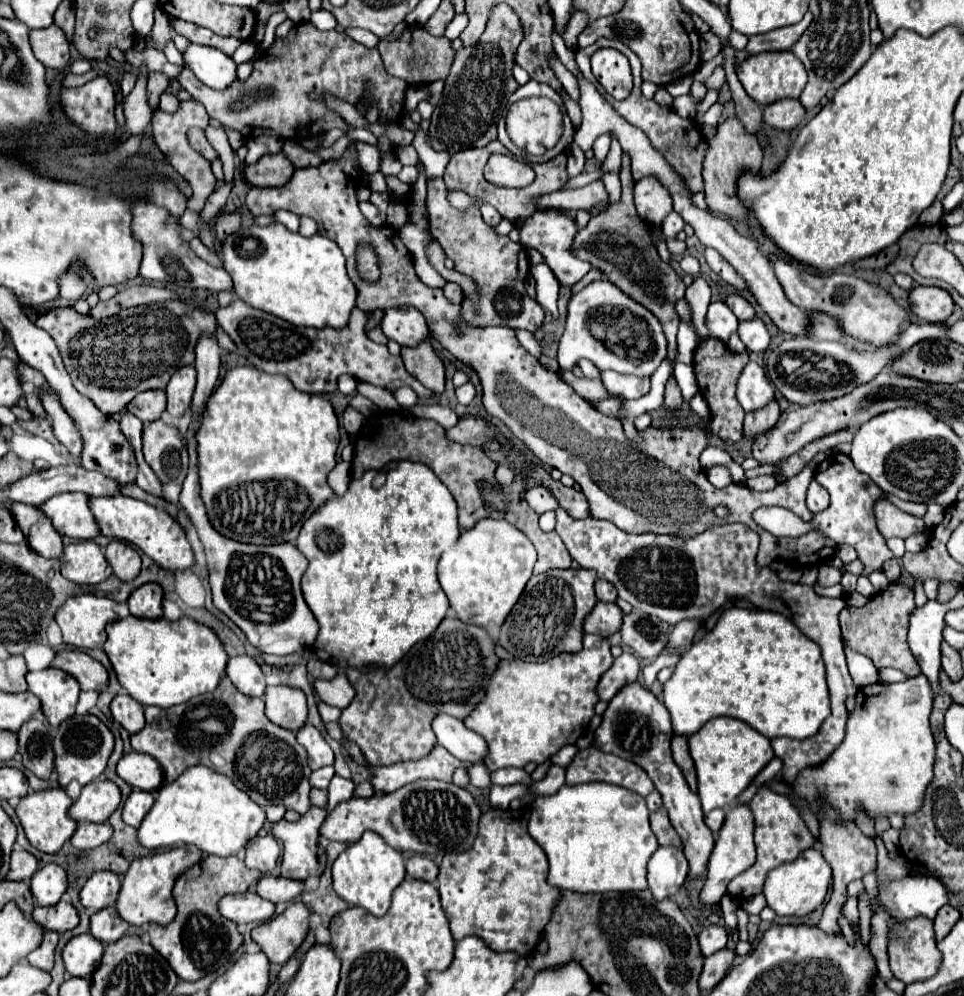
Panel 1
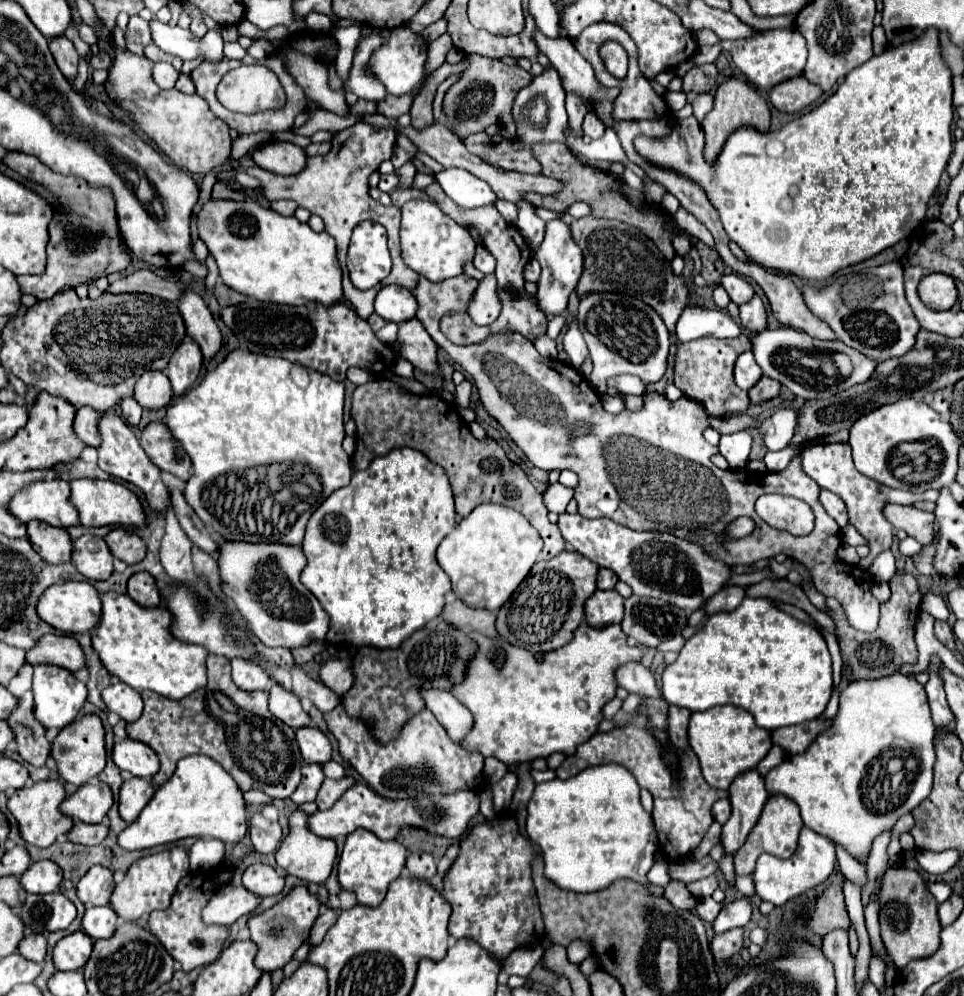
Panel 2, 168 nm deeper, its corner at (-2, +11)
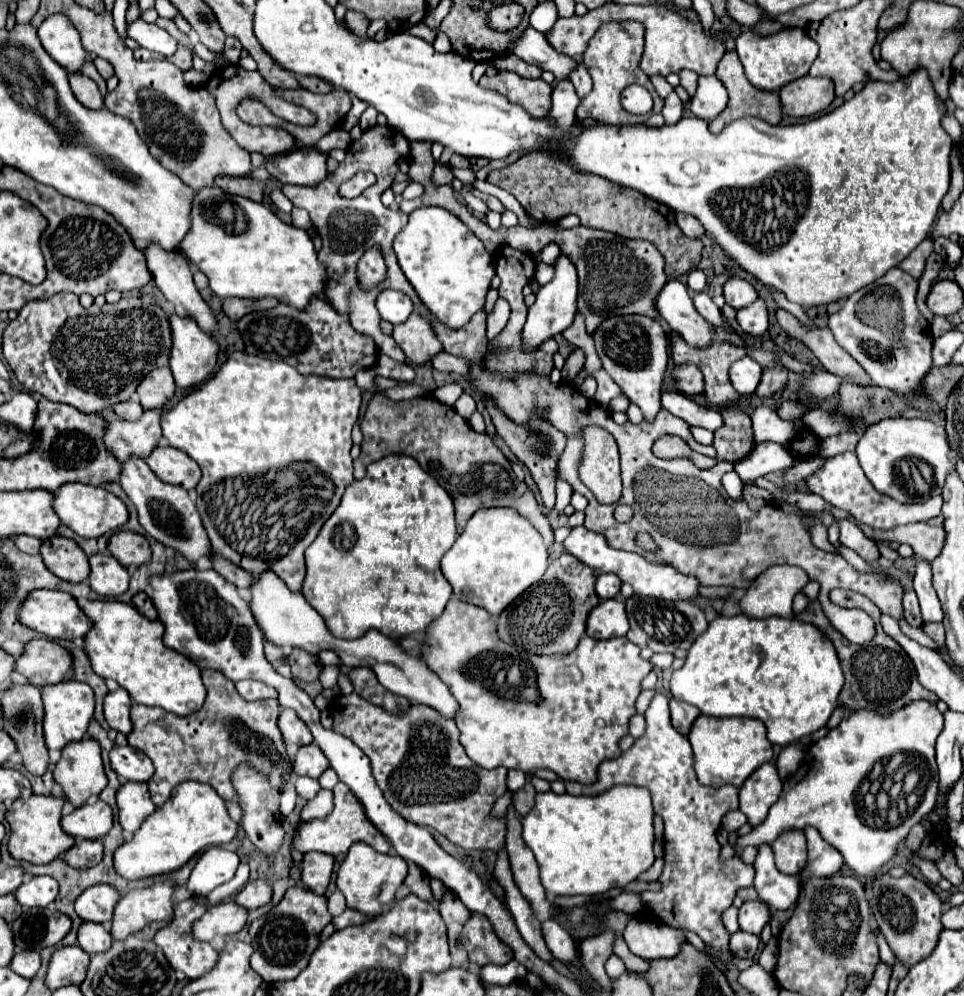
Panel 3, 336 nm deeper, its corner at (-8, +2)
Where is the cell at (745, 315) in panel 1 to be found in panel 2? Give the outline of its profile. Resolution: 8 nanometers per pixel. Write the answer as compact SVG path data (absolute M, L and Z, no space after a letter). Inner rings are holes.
M726 274L722 278L722 288L728 292L730 300L734 304L738 304L738 306L744 304L744 302L748 302L752 298L752 294L754 294L752 286L740 274Z

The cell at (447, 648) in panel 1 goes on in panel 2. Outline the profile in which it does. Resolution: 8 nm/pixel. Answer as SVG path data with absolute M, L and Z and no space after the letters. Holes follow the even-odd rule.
M434 622L414 632L394 650L378 650L374 646L362 646L352 658L354 686L342 696L342 704L348 714L372 720L372 734L386 744L396 738L408 718L424 710L420 688L450 690L452 684L464 680L468 658L472 658L476 644L458 628L446 622Z

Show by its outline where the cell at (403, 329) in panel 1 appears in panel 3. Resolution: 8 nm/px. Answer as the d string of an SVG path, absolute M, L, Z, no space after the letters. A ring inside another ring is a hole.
M386 289L378 295L378 301L376 301L376 307L378 307L378 313L384 321L390 321L392 325L398 325L398 323L404 323L414 305L410 301L410 297L406 297L402 291L394 291L394 289Z

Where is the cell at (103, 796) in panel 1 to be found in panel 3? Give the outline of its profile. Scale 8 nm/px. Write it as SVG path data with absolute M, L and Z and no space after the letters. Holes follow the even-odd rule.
M104 801L86 803L72 813L62 817L62 829L72 837L84 837L84 839L102 839L112 829L112 809Z

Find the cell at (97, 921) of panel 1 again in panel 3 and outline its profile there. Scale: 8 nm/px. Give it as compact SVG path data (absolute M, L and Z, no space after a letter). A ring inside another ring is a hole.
M82 923L82 927L78 929L78 945L94 955L94 953L102 953L106 949L110 949L112 945L112 935L104 925L98 923Z

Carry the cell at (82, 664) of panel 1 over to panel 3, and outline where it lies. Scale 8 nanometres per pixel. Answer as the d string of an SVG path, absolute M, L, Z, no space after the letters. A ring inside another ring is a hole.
M34 639L26 645L22 657L16 661L16 671L26 675L28 681L32 685L42 687L44 683L58 683L64 681L68 677L68 673L72 671L72 655L58 643L54 643L52 639Z

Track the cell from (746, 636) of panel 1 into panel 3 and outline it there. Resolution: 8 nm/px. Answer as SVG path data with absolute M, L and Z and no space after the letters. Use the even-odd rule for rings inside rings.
M734 615L716 617L698 641L692 643L684 667L672 673L670 693L674 699L690 703L710 717L756 717L764 721L772 743L786 745L828 723L832 711L838 707L838 693L842 685L844 675L840 671L834 645L826 639L826 635L822 635L822 631L818 631L818 627L776 615L766 619Z

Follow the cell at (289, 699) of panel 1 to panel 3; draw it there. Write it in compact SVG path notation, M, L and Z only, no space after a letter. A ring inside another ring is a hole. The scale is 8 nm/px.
M282 709L280 717L278 717L278 727L280 727L282 737L284 737L286 743L296 743L296 745L308 745L308 743L312 743L310 729L290 709Z

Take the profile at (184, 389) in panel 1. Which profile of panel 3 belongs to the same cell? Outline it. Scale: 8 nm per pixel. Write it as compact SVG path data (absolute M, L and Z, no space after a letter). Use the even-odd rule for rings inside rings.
M170 315L174 345L170 353L170 369L180 389L200 385L216 367L218 343L206 335L194 319Z

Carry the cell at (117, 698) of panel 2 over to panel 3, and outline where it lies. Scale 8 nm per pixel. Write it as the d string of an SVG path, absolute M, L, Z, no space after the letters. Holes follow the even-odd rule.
M122 689L108 693L106 699L104 699L104 717L106 717L108 725L112 729L124 733L124 735L128 735L132 731L130 707L132 707L132 699Z

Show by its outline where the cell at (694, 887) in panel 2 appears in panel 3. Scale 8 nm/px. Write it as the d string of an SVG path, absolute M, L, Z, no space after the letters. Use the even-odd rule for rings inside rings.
M656 693L644 713L646 731L634 745L616 759L606 759L598 767L598 779L586 787L584 783L564 783L572 795L598 795L612 785L628 783L646 787L652 795L654 813L664 819L664 871L660 875L662 889L658 893L644 891L644 907L670 927L690 929L720 951L728 951L728 931L720 925L720 913L732 905L738 889L754 885L754 867L740 859L720 861L720 845L716 831L722 817L738 809L736 787L704 787L698 783L694 771L694 755L688 739L680 735L670 723L668 697Z

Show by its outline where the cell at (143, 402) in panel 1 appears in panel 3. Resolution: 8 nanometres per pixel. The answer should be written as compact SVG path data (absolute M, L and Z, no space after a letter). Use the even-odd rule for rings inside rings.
M168 367L150 371L138 385L138 397L144 409L168 405L174 393L176 393L176 385L174 385L174 379Z

